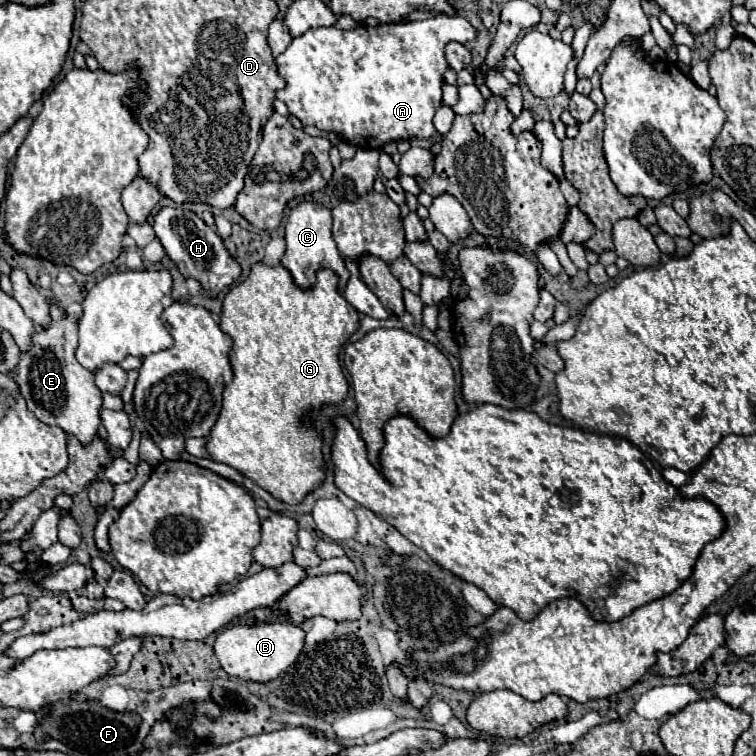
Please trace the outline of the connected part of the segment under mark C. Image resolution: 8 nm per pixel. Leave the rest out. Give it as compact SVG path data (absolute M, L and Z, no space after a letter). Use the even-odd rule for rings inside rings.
M302 201L296 207L292 207L290 215L288 215L288 223L286 223L286 255L282 257L282 265L292 273L294 281L300 287L310 287L316 281L316 271L320 267L330 267L338 273L340 277L340 291L346 287L350 273L344 267L344 261L338 253L338 247L334 245L334 237L332 237L332 211L316 201Z

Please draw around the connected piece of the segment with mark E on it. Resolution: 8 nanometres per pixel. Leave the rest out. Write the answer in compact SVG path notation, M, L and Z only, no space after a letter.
M54 299L50 301L50 317L52 317L50 325L38 329L34 333L32 347L26 353L22 353L18 369L16 369L16 381L20 385L22 395L28 401L30 411L40 421L44 421L46 425L58 425L68 435L76 435L82 443L90 443L94 439L94 435L98 433L98 427L102 425L102 419L100 419L102 391L94 385L94 373L90 373L88 369L82 369L82 365L78 365L76 357L74 357L74 349L78 347L78 319L70 317Z

